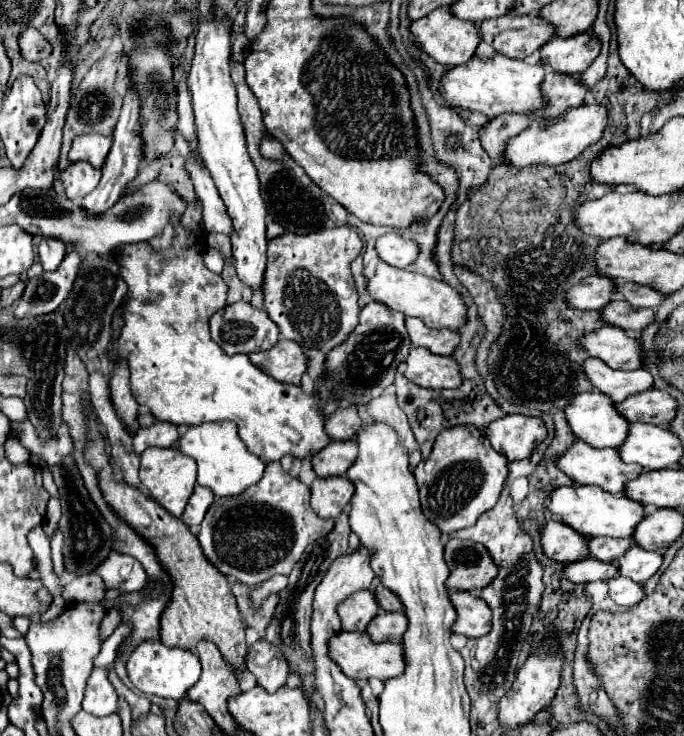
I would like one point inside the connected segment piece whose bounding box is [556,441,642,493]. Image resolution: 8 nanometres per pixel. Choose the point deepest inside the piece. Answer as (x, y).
(585, 465)

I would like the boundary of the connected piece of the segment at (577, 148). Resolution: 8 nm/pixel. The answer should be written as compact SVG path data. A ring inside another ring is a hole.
M580 105L576 109L566 111L560 119L532 123L520 135L512 137L504 149L504 161L514 169L524 169L532 165L562 165L576 159L588 145L596 143L602 137L606 127L606 107L602 105Z

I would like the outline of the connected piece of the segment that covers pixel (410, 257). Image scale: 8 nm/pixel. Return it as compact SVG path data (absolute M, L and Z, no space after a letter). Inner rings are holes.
M386 233L376 239L376 251L382 261L392 267L408 267L418 257L418 247L410 239L402 239L398 233Z

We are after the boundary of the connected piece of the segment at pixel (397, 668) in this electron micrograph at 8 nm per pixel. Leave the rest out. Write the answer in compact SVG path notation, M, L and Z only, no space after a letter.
M340 631L334 637L328 639L328 655L332 657L332 661L342 669L342 673L350 679L356 681L366 681L366 679L390 679L400 675L400 671L404 671L404 651L400 647L400 643L374 643L372 639L368 639L366 633L360 631Z

